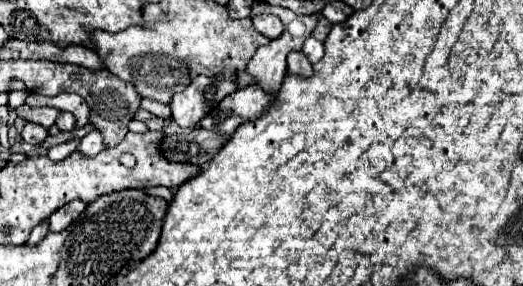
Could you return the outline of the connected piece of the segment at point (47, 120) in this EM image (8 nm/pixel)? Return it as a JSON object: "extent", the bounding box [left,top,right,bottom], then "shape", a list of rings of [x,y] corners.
{"extent":[17,105,61,129],"shape":[[[21,105],[21,107],[17,107],[17,115],[19,115],[21,119],[25,119],[25,121],[33,121],[33,123],[39,123],[39,125],[43,125],[43,127],[49,129],[51,125],[55,125],[55,121],[57,121],[57,117],[61,115],[61,111],[55,109],[55,107],[31,109],[31,107],[27,107],[27,105]]]}

